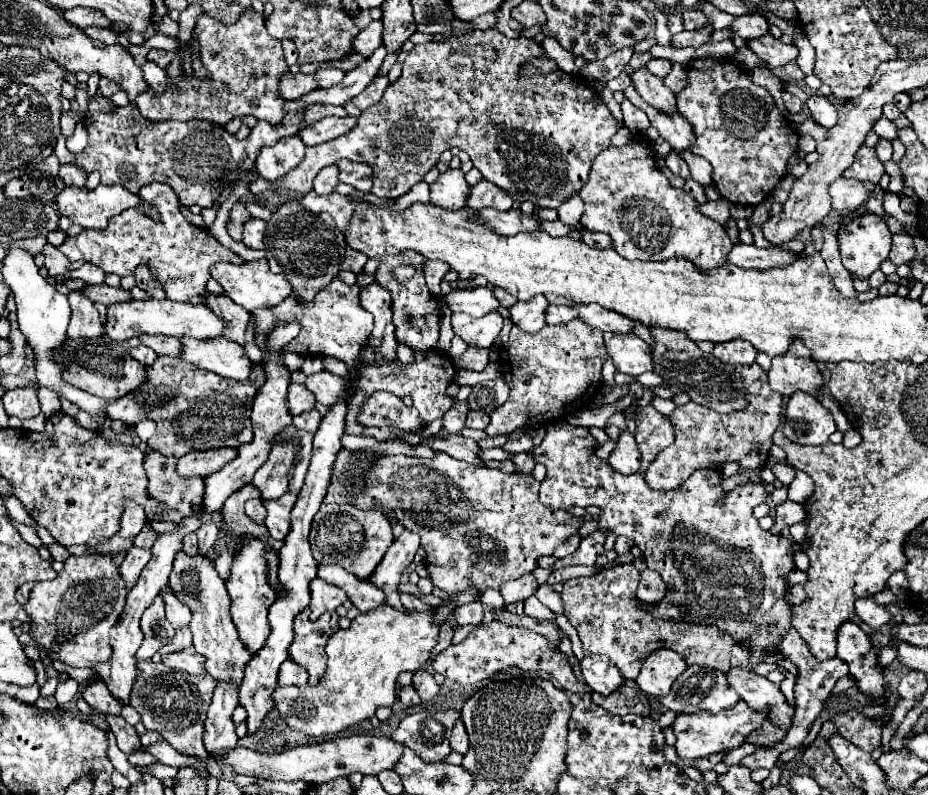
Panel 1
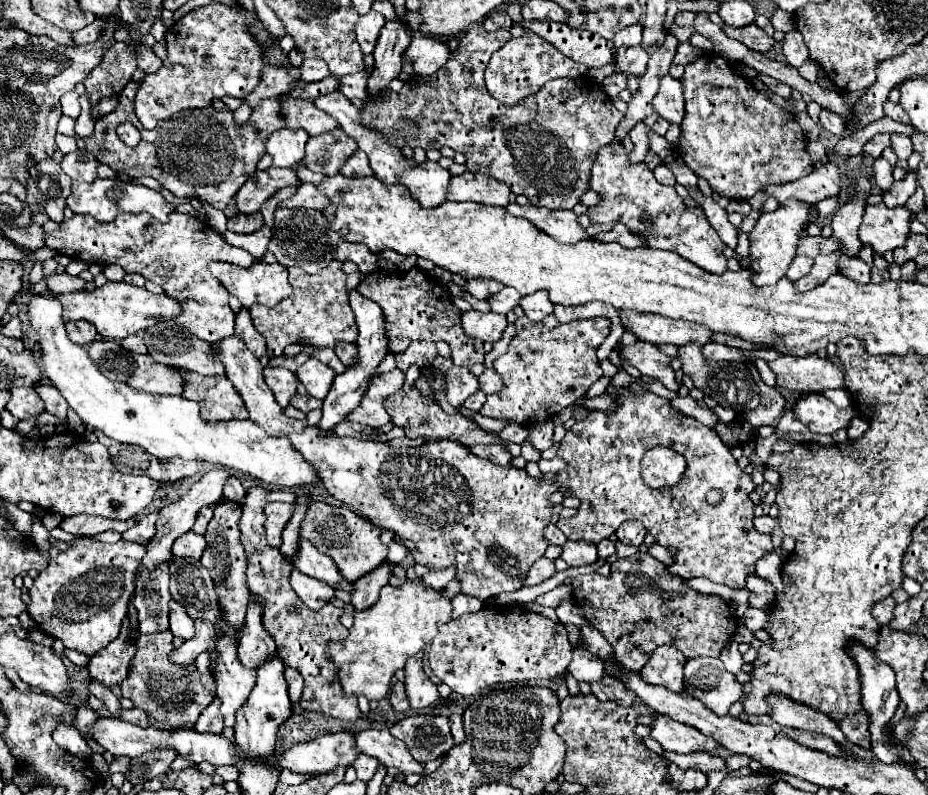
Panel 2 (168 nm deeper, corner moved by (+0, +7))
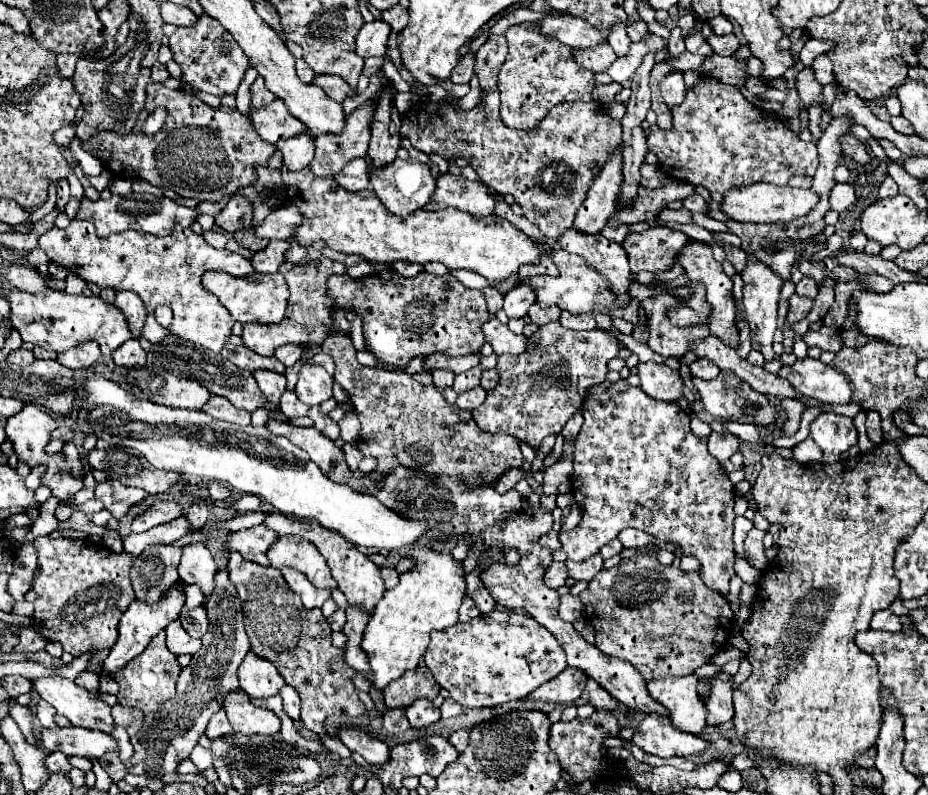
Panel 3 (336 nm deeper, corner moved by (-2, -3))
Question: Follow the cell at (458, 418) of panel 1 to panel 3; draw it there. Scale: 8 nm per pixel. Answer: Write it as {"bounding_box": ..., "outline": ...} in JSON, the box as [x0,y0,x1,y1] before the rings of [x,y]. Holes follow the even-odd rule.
{"bounding_box":[454,364,482,394],"outline":[[[480,364],[474,366],[474,368],[470,368],[470,370],[466,370],[466,372],[462,372],[462,374],[458,374],[456,380],[454,380],[454,390],[456,390],[458,394],[460,394],[462,390],[472,390],[474,386],[480,384],[480,374],[482,374]]]}

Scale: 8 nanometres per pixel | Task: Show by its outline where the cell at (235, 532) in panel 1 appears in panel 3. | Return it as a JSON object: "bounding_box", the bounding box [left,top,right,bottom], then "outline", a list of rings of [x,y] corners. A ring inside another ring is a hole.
{"bounding_box":[128,566,250,778],"outline":[[[222,566],[216,576],[214,594],[206,602],[208,610],[208,632],[202,636],[202,648],[192,656],[190,664],[182,668],[176,696],[166,700],[160,710],[144,714],[142,728],[136,736],[130,738],[134,746],[132,764],[128,768],[130,774],[142,774],[148,778],[162,778],[162,774],[176,772],[180,760],[188,758],[192,748],[198,744],[198,738],[204,734],[212,714],[222,708],[224,698],[230,692],[238,692],[238,666],[242,664],[246,652],[250,650],[250,640],[244,632],[244,616],[242,616],[242,600],[238,598],[234,584],[230,582],[226,568]]]}

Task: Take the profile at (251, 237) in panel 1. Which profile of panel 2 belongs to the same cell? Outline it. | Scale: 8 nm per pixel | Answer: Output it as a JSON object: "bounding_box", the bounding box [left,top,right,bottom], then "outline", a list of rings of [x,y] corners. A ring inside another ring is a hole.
{"bounding_box":[224,226,272,260],"outline":[[[262,226],[260,230],[256,230],[256,232],[252,232],[252,234],[232,234],[230,230],[224,232],[224,240],[226,240],[228,244],[252,252],[252,256],[254,256],[256,260],[260,260],[262,254],[268,250],[270,236],[272,236],[272,230],[270,230],[268,226]]]}

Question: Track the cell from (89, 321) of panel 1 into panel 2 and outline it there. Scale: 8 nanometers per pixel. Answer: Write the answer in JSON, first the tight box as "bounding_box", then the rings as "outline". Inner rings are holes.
{"bounding_box":[66,320,98,346],"outline":[[[86,320],[68,322],[68,324],[66,324],[66,330],[68,330],[68,336],[70,336],[76,344],[80,344],[80,346],[94,342],[94,340],[96,340],[96,334],[98,334],[96,328],[94,328],[90,322],[86,322]]]}

